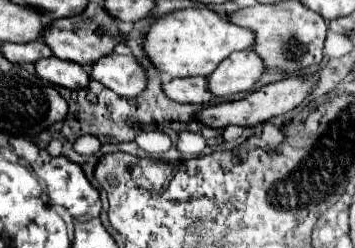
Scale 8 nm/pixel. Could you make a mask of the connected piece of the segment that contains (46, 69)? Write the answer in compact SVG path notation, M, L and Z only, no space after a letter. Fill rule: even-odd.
M47 57L35 61L35 71L41 79L61 85L67 89L83 89L89 83L89 73L81 65L69 63L69 61L59 61L57 57Z

